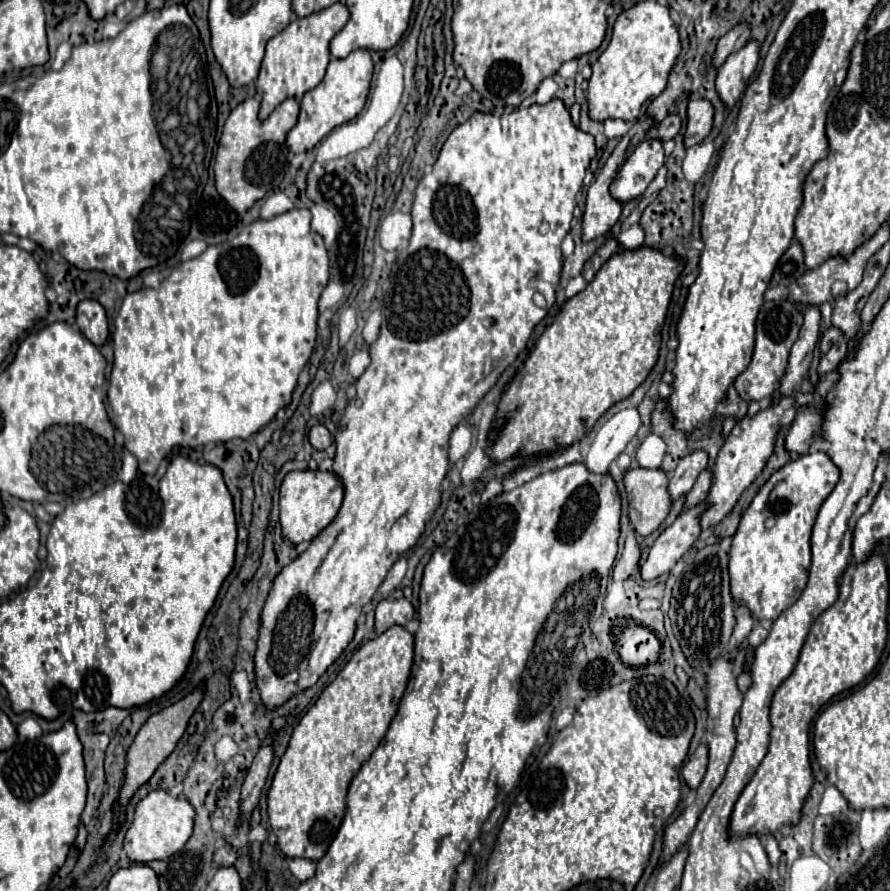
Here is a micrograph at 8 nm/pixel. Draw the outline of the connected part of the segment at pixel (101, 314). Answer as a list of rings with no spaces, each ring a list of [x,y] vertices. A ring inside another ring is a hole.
[[[86,299],[78,305],[78,313],[76,313],[76,323],[78,329],[82,331],[82,335],[92,341],[96,347],[102,347],[108,339],[108,319],[106,319],[106,311],[98,301]]]

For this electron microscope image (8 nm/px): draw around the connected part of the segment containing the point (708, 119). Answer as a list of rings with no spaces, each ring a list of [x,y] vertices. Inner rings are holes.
[[[694,99],[688,103],[688,127],[684,135],[684,145],[692,147],[704,141],[714,123],[714,105],[708,99]]]

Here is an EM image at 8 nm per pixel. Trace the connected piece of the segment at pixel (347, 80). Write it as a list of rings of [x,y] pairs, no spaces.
[[[356,49],[346,59],[332,59],[322,83],[302,97],[300,119],[286,137],[290,151],[292,153],[310,151],[320,143],[320,139],[324,139],[324,135],[328,135],[328,131],[332,131],[340,123],[348,123],[348,119],[354,119],[364,109],[370,91],[370,81],[372,81],[372,59],[366,49]]]

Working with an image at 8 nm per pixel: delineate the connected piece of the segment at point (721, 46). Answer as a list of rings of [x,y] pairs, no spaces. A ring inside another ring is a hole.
[[[740,21],[738,25],[734,25],[720,41],[716,47],[716,55],[714,55],[714,67],[720,67],[726,57],[738,49],[742,49],[748,41],[748,23]]]

